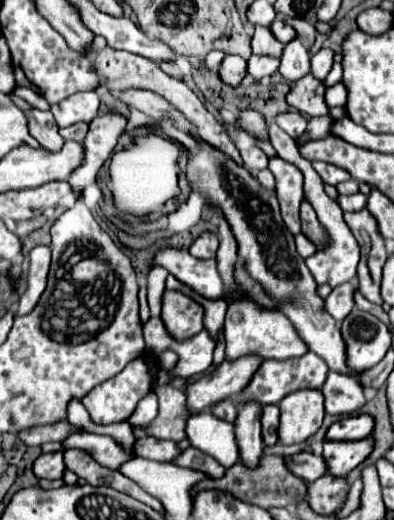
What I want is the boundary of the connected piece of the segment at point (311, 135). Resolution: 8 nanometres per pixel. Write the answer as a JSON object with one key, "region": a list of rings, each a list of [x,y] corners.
{"region":[[[321,115],[321,117],[311,117],[309,119],[309,125],[307,125],[307,139],[297,139],[297,145],[303,143],[303,141],[309,141],[309,139],[323,139],[329,135],[331,127],[333,127],[335,119],[331,115]]]}

